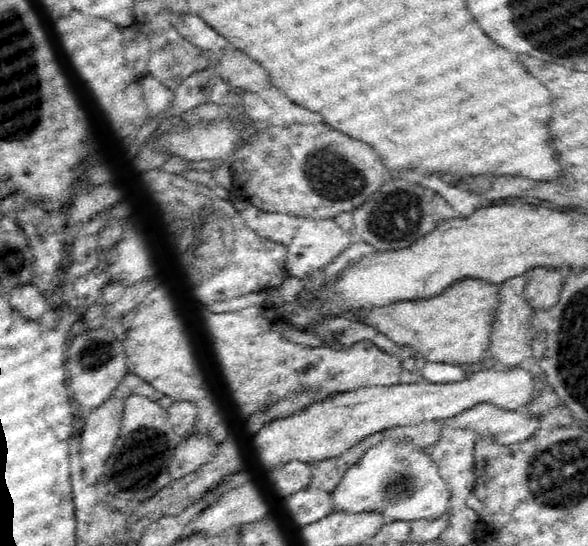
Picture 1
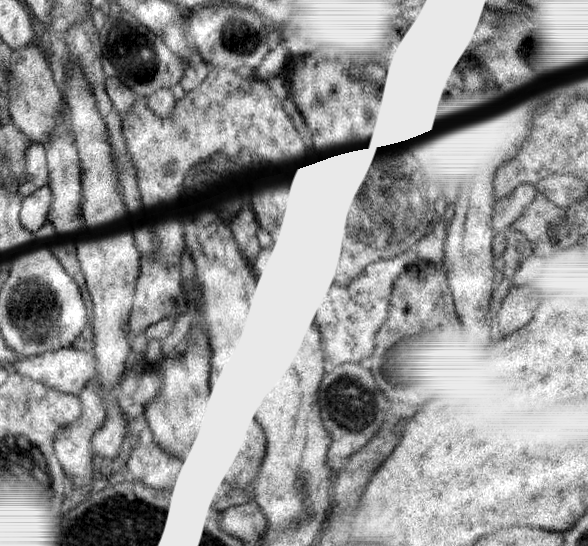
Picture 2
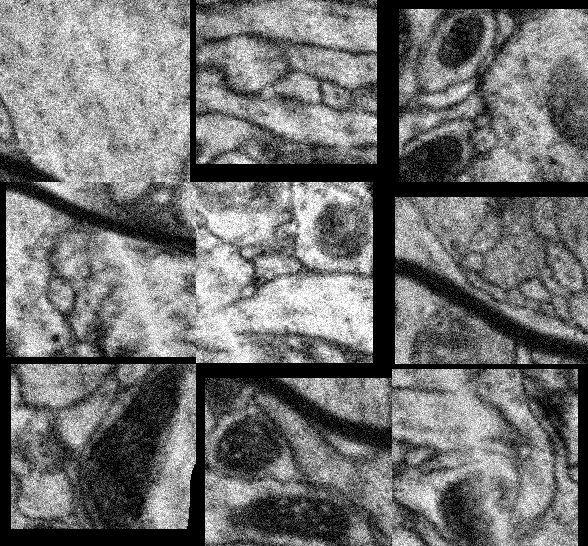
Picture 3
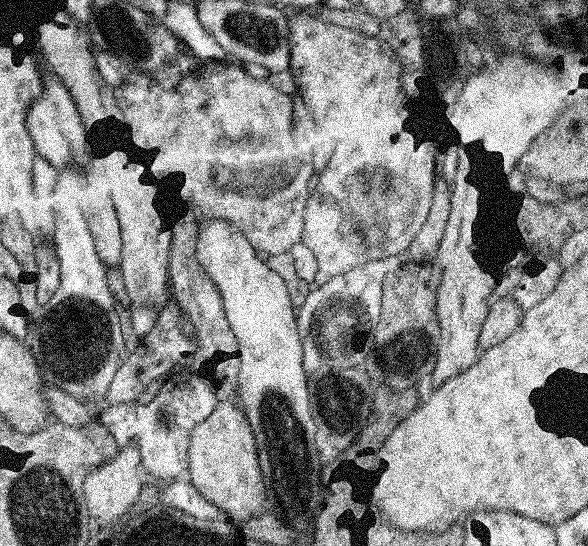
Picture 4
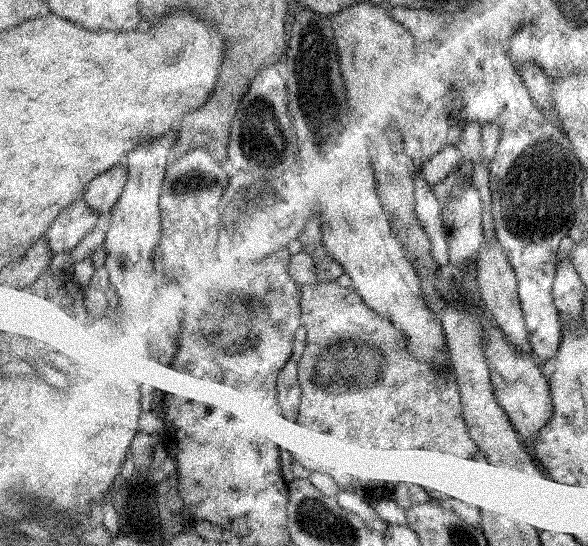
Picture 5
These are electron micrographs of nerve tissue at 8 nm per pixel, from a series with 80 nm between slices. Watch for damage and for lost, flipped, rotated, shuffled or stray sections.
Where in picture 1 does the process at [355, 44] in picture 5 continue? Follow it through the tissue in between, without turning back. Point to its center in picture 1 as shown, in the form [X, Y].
[455, 325]

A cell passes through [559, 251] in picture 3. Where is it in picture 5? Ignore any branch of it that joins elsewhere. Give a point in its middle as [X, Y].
[73, 221]

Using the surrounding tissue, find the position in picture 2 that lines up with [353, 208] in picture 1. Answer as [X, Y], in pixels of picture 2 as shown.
[370, 370]

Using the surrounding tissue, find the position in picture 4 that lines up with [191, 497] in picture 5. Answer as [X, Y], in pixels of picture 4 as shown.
[386, 55]

